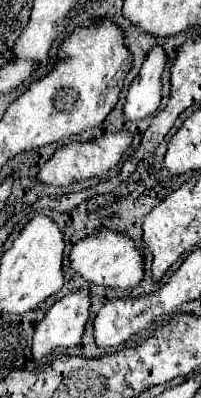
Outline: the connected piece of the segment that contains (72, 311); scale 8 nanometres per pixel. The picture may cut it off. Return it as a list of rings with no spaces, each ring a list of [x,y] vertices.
[[[78,290],[62,300],[58,300],[38,324],[32,356],[36,362],[46,360],[56,348],[74,348],[78,346],[90,308],[90,292]]]

